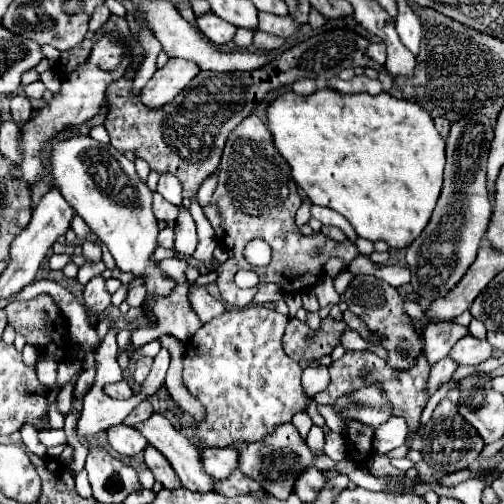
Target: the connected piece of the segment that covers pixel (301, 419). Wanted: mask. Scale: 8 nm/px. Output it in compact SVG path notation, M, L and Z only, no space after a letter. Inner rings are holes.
M300 412L300 414L296 414L296 416L292 418L292 424L298 428L300 436L306 440L310 428L312 428L312 420L310 420L310 416L308 416L308 414L304 414L304 412Z

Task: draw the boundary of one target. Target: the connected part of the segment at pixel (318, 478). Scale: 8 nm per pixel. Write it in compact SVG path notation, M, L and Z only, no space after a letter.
M306 468L300 476L298 476L298 480L296 480L296 486L294 486L294 492L298 494L298 498L302 500L302 502L312 502L316 496L318 496L318 492L326 486L326 476L320 472L320 470L316 470L316 468Z

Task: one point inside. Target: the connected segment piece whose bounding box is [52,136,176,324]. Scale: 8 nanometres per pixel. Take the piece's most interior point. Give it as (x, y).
(101, 184)

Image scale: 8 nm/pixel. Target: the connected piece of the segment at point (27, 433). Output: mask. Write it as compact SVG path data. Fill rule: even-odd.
M24 426L22 428L22 440L26 444L26 448L36 454L36 456L46 456L46 446L40 444L38 440L38 432L32 428L32 426Z

